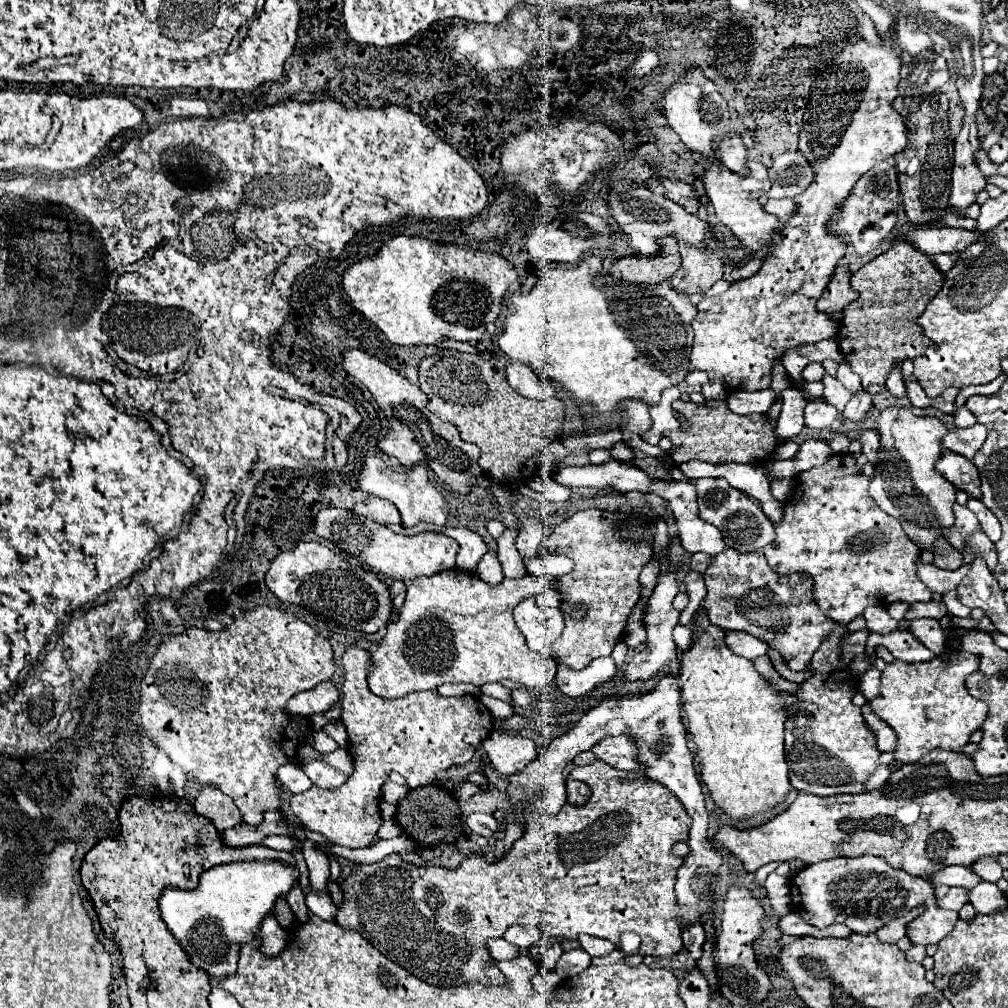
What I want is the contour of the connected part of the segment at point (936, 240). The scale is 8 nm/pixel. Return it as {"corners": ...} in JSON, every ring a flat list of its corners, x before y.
{"corners":[[910,228,908,234,900,234,898,238,912,240,916,248,928,254,952,254,952,252,962,252,976,240,980,240,984,232,974,232,974,230,964,230,964,228,922,228,914,230]]}

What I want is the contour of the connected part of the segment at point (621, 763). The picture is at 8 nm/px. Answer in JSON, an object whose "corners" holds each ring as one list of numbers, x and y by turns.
{"corners":[[628,736,604,738,600,744,592,746,592,752,618,770,644,770,644,764,638,760,638,746]]}

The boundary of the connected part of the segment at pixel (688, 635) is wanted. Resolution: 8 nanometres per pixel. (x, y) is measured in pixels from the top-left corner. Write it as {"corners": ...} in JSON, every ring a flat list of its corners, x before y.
{"corners":[[676,624,674,626,674,642,678,646,678,650,688,650,690,648,690,642,692,642,692,632,688,626,682,626,682,624]]}

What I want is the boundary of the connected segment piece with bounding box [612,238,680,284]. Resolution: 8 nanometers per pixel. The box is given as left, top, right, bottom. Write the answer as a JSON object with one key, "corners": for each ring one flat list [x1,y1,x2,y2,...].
{"corners":[[660,240,664,252,660,256,626,256,612,264,612,274,632,280,634,284,660,284,666,282,680,268,680,252,678,240]]}

